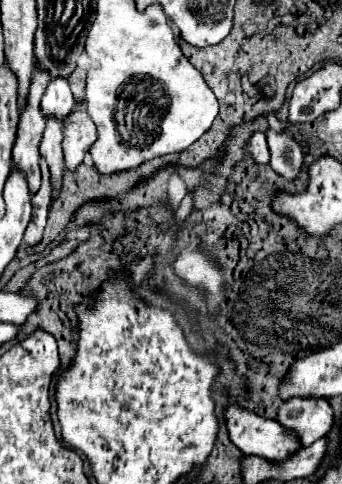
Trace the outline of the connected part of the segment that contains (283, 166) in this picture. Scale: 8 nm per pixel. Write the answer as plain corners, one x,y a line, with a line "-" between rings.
266,132
270,148
270,166
286,180
296,180
302,170
302,150
288,132

